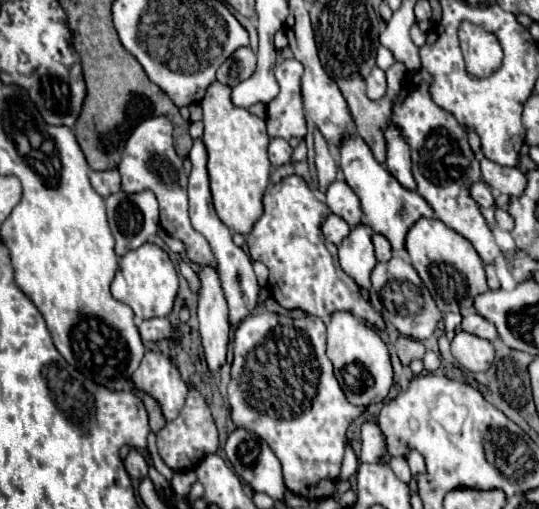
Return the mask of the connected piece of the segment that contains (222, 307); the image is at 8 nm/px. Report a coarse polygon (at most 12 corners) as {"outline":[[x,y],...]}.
{"outline":[[200,266],[200,336],[208,368],[226,362],[228,306],[218,274]]}

